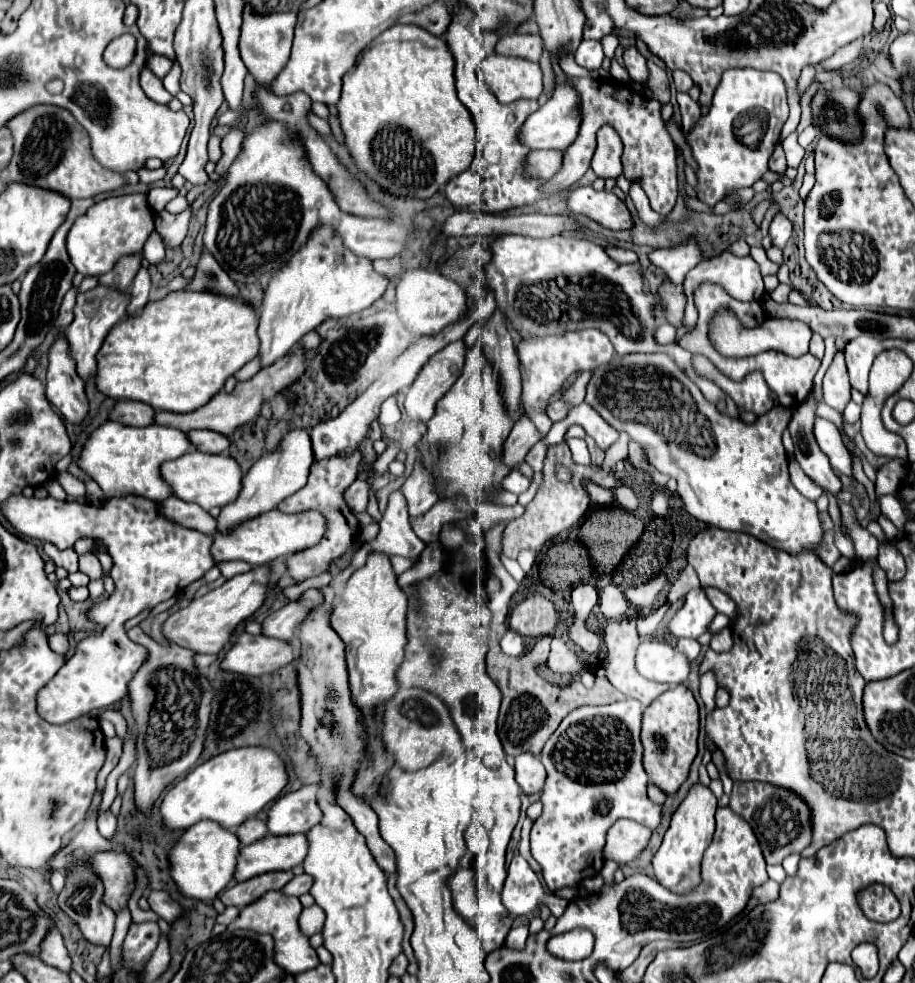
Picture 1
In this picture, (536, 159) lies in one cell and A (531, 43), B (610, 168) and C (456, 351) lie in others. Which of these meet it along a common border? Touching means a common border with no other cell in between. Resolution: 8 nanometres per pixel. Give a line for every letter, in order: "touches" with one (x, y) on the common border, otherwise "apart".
A: apart
B: apart
C: apart

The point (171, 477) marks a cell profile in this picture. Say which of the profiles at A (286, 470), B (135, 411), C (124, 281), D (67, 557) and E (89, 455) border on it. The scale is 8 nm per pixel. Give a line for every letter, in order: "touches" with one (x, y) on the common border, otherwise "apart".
A: touches (238, 492)
B: apart
C: apart
D: apart
E: touches (166, 461)

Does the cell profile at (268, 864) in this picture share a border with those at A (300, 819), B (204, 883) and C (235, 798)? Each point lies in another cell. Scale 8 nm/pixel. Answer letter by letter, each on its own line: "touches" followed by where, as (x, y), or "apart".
A: touches (286, 834)
B: touches (236, 862)
C: apart

